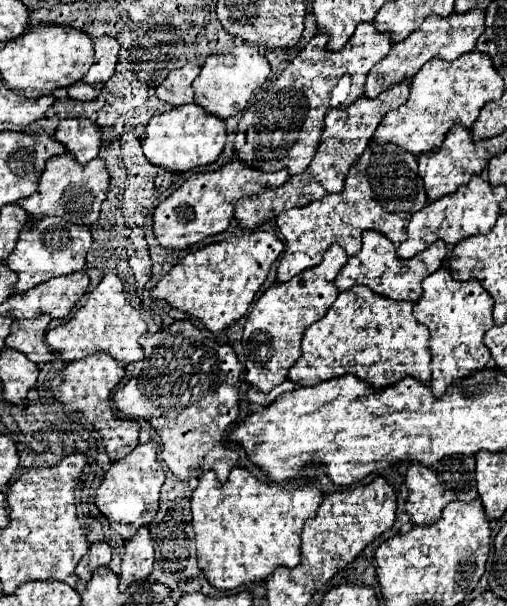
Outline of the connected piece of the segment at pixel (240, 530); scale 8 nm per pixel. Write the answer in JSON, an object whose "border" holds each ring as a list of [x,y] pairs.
{"border":[[[234,468],[230,478],[216,488],[216,474],[206,472],[192,494],[192,524],[198,548],[198,568],[216,590],[234,590],[238,586],[266,580],[276,568],[296,568],[300,564],[300,532],[306,520],[316,516],[322,502],[320,484],[312,482],[298,490],[286,490],[274,482],[260,482],[246,468]]]}

